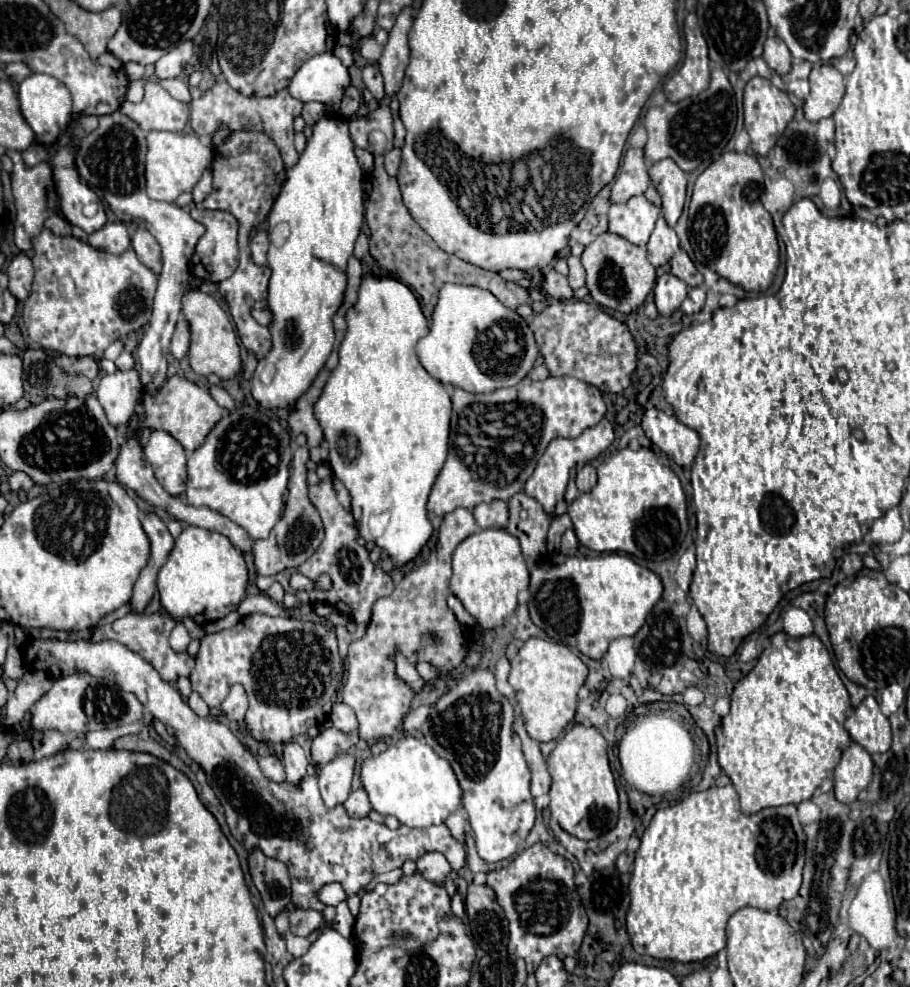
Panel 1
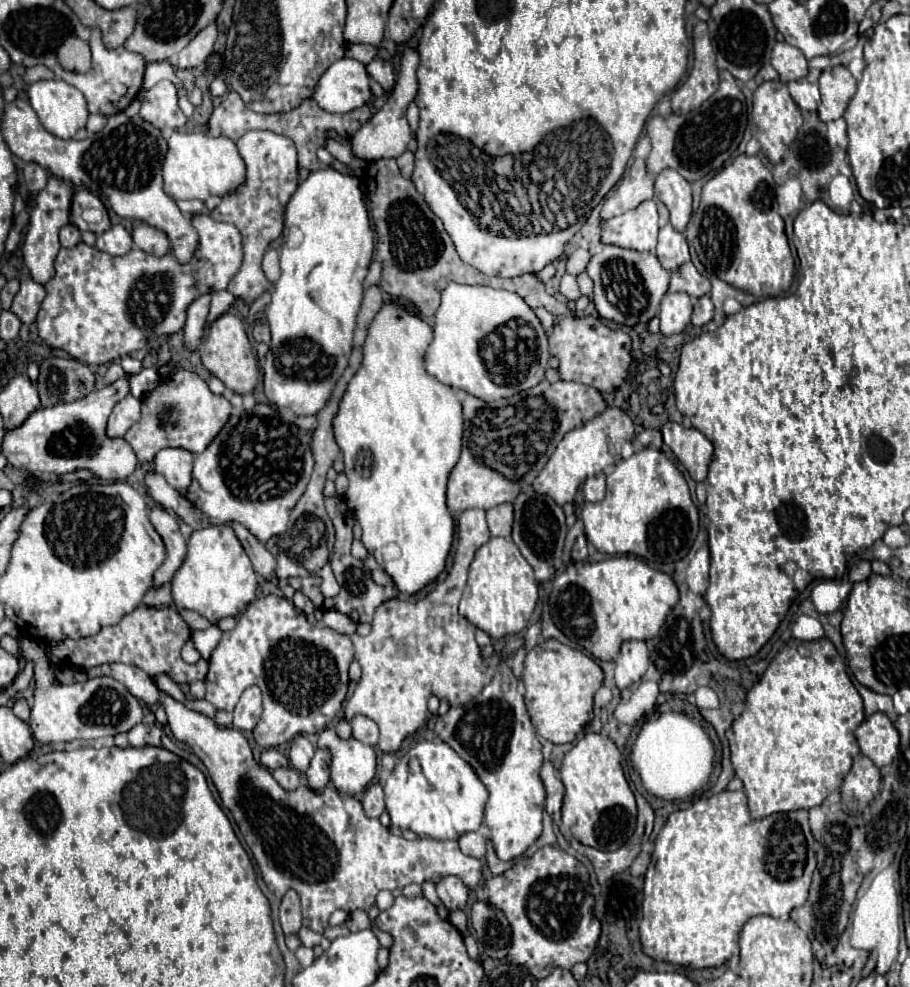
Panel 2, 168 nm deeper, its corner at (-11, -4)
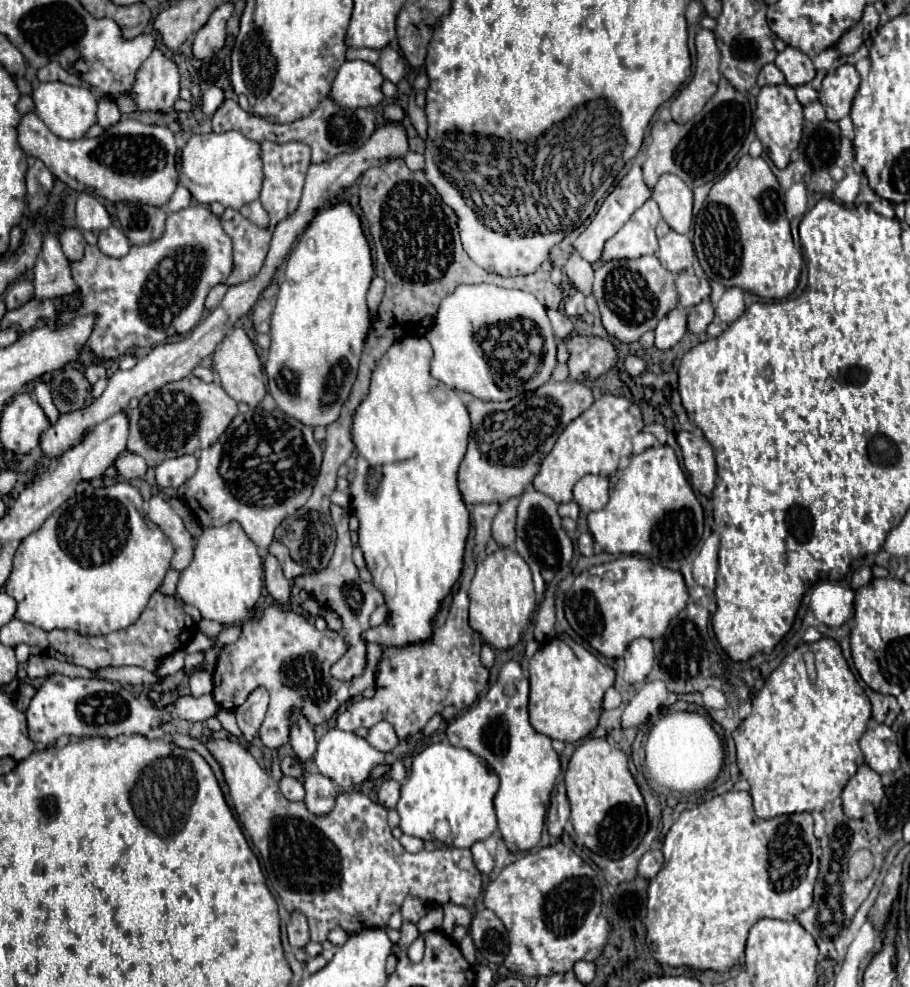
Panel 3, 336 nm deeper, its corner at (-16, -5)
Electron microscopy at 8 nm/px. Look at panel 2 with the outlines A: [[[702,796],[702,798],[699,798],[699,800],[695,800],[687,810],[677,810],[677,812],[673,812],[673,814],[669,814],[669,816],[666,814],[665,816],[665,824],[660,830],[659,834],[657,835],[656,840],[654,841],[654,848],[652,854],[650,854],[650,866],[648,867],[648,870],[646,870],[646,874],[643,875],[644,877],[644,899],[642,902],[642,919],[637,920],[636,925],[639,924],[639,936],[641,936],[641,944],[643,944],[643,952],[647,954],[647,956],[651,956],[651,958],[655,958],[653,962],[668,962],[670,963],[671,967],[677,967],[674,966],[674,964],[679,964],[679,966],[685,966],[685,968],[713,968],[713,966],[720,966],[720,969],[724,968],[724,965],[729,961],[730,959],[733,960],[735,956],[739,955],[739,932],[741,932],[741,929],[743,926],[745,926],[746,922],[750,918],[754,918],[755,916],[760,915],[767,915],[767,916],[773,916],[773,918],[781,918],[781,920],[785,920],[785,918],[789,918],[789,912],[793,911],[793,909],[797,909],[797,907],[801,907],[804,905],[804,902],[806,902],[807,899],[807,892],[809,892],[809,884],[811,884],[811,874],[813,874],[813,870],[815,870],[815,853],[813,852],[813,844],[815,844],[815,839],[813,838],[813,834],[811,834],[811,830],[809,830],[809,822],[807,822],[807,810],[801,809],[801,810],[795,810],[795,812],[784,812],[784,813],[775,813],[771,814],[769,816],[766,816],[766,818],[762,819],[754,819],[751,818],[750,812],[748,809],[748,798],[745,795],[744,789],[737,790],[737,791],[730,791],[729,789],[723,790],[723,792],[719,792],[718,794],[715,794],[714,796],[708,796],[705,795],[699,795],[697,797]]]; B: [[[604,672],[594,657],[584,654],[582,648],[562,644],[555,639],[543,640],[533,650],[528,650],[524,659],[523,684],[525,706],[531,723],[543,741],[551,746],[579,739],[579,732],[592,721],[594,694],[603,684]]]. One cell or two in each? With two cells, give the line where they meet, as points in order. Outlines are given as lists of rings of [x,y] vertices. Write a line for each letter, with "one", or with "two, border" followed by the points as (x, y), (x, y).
A: one
B: one

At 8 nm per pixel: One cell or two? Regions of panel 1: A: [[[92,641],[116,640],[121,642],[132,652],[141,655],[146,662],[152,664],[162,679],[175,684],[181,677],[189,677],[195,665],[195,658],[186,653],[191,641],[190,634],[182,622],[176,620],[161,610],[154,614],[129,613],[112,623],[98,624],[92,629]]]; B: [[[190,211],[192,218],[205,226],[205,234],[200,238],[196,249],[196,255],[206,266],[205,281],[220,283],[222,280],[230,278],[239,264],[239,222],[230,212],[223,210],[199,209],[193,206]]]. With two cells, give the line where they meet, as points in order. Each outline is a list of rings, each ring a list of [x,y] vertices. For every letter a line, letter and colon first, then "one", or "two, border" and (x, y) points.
A: two, border (176, 624), (168, 636), (168, 643), (176, 651), (185, 652)
B: one

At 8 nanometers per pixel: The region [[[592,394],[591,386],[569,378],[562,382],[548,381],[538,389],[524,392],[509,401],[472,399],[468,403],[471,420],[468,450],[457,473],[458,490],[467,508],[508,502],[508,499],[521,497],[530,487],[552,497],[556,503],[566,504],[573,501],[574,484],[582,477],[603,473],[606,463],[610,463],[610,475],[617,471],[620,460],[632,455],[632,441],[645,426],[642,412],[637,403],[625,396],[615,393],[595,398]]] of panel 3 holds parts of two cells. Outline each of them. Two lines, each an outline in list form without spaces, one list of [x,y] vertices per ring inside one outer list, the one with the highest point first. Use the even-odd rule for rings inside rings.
[[[569,378],[566,381],[548,381],[534,391],[524,392],[509,401],[493,402],[482,399],[472,399],[468,403],[468,413],[471,420],[468,450],[464,460],[460,462],[457,473],[458,490],[467,508],[477,504],[508,502],[508,499],[519,498],[525,490],[532,487],[540,466],[546,456],[552,451],[564,429],[580,417],[584,411],[594,404],[595,397],[591,386]]]
[[[616,393],[602,394],[595,398],[592,407],[564,429],[552,451],[541,464],[532,488],[552,497],[559,504],[573,501],[574,484],[582,477],[603,473],[606,463],[610,463],[610,475],[617,471],[620,460],[632,455],[632,441],[644,426],[642,412],[637,403],[629,401],[625,396],[617,396]]]

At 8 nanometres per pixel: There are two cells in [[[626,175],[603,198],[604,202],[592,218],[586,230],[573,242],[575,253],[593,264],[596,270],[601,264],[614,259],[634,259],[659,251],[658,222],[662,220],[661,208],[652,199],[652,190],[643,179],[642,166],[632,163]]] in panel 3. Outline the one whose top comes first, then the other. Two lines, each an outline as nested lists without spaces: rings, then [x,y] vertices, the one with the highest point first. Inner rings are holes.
[[[632,163],[632,169],[626,169],[626,175],[621,178],[617,185],[613,185],[612,190],[603,198],[604,202],[592,218],[591,223],[586,227],[586,230],[577,237],[573,242],[575,253],[579,253],[585,261],[590,264],[600,262],[602,257],[603,247],[610,237],[623,227],[629,221],[641,205],[652,196],[652,190],[648,187],[643,179],[642,166]]]
[[[648,198],[632,214],[629,221],[604,244],[600,262],[594,263],[596,270],[601,264],[614,259],[634,259],[659,251],[658,222],[662,220],[661,208],[655,199]]]

